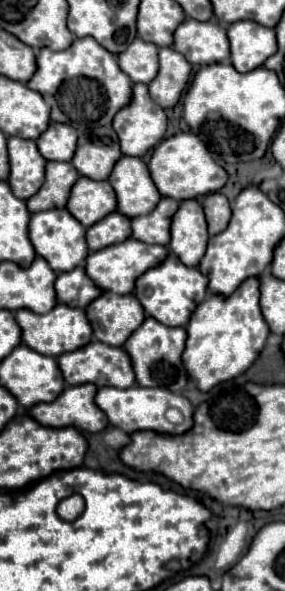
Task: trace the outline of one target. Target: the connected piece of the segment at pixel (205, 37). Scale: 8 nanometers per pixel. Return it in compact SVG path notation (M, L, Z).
M185 19L175 31L173 49L183 53L193 65L209 65L229 59L225 29L213 21L201 23L195 19Z

